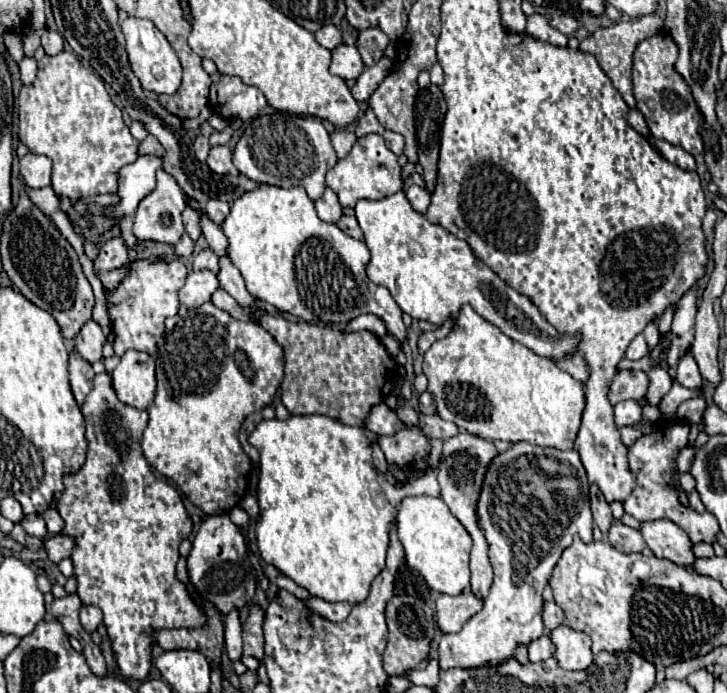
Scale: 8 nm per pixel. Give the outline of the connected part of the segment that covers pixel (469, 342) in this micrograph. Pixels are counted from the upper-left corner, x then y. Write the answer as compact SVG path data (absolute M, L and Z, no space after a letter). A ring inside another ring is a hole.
M471 305L461 307L453 331L445 339L435 341L423 355L423 373L429 379L427 391L435 399L437 415L455 423L461 431L489 441L527 441L539 447L555 447L561 451L571 449L575 443L581 425L581 413L585 409L583 385L569 373L561 371L551 359L539 357L523 343L507 337L497 325L475 313Z

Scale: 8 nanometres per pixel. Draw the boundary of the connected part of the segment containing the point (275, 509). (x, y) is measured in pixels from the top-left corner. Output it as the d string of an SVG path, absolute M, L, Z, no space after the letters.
M291 415L283 421L261 421L249 435L249 443L261 453L257 487L260 513L255 527L259 553L283 575L325 601L361 603L369 593L371 581L385 569L389 531L397 523L397 507L401 499L419 495L440 497L437 474L441 459L436 469L428 469L424 476L403 487L395 487L373 467L371 441L363 427L349 427L335 417Z

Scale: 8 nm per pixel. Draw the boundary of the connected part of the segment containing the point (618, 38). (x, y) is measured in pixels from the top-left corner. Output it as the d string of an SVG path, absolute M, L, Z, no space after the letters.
M651 13L651 15L639 17L635 21L619 21L619 23L611 25L611 27L601 27L593 35L583 39L581 45L579 45L581 51L591 53L591 55L597 57L601 69L611 79L613 87L623 95L623 99L625 99L625 103L629 107L635 107L635 97L633 97L633 87L631 87L631 57L633 57L633 51L635 51L639 41L655 35L657 31L663 29L663 25L665 25L665 19L655 15L655 13Z

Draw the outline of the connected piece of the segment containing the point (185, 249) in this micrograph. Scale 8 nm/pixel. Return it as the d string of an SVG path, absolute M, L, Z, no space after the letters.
M183 233L181 241L175 245L175 255L179 255L179 257L187 257L187 255L193 253L193 249L195 249L195 243L187 237L187 233Z

